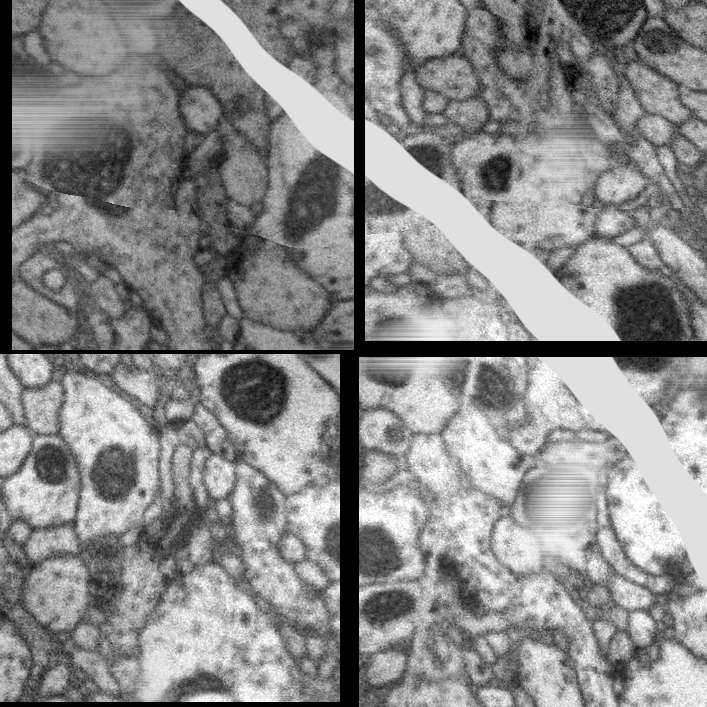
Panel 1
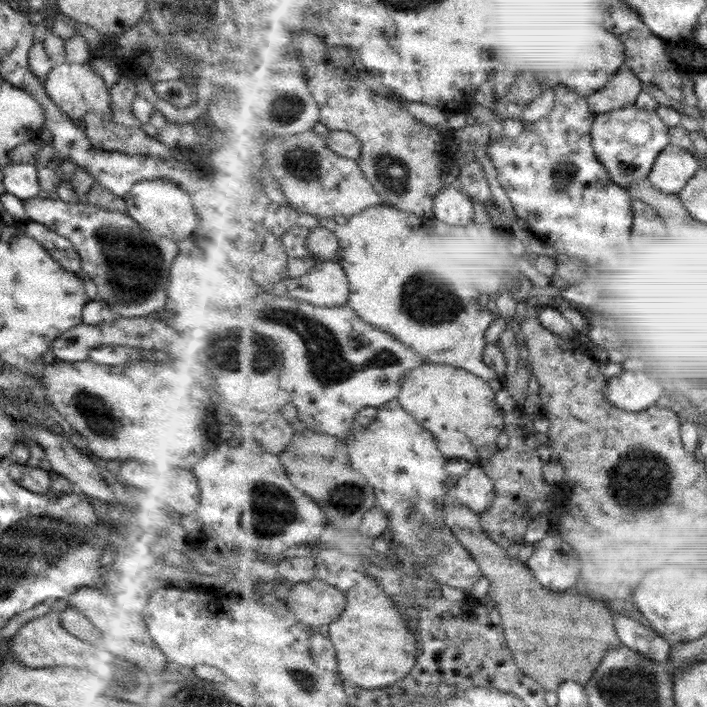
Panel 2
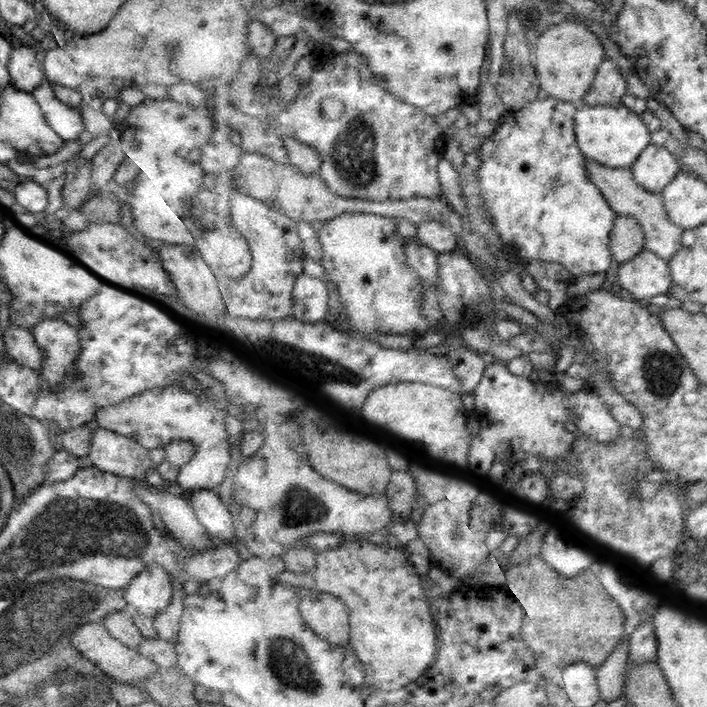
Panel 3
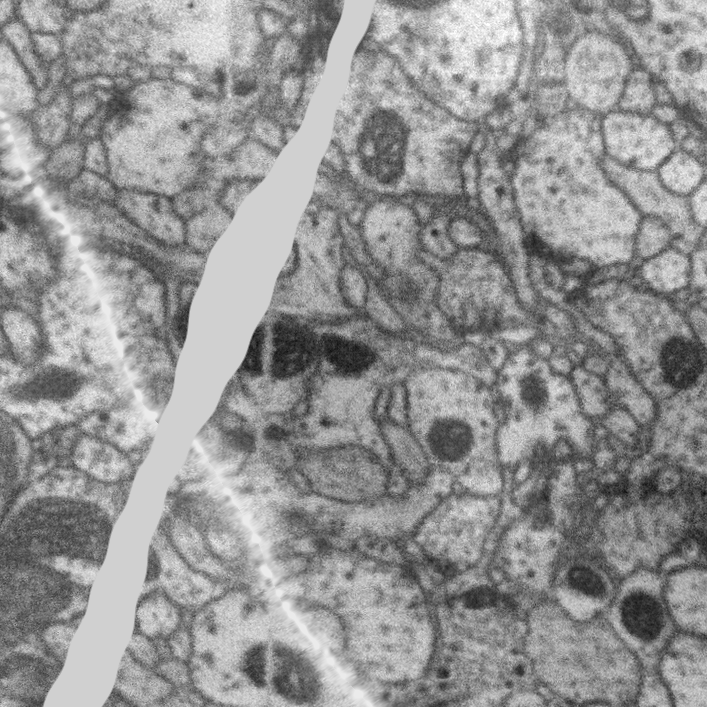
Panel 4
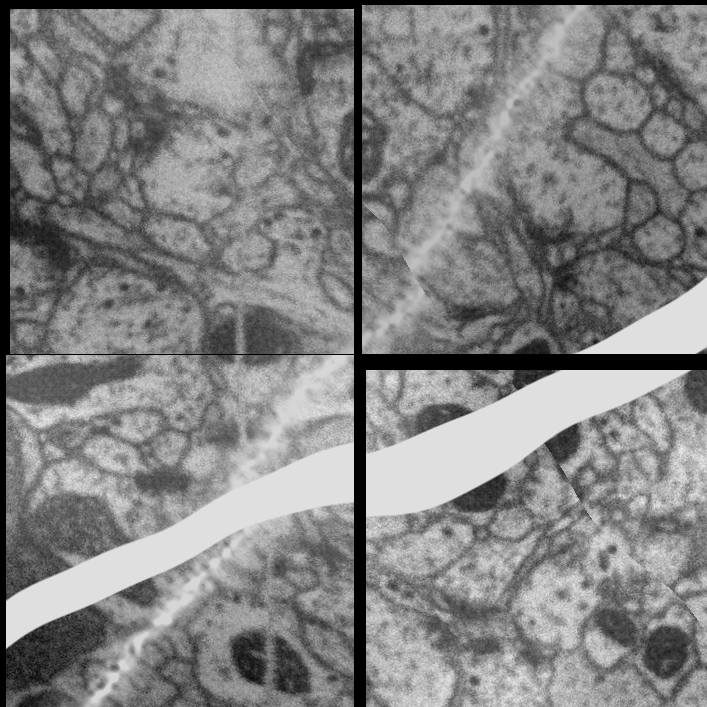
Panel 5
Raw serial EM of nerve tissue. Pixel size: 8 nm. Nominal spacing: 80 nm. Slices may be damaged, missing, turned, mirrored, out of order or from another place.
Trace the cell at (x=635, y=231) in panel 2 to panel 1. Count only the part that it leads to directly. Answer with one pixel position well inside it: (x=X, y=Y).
(x=39, y=406)

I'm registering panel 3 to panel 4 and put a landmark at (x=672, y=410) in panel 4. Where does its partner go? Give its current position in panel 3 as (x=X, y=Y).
(x=654, y=417)

